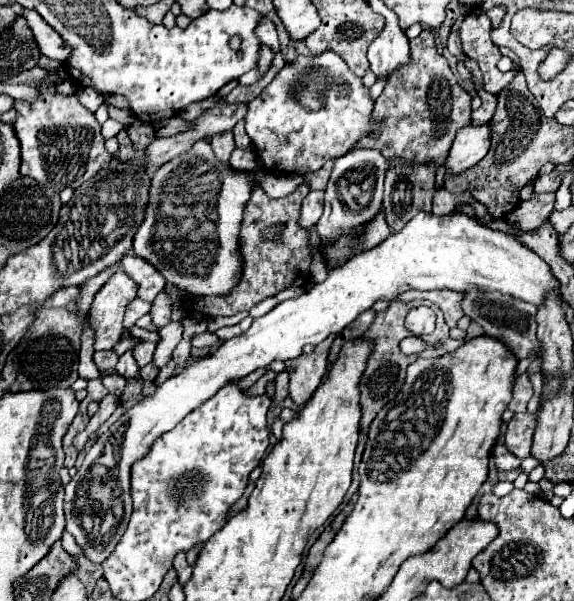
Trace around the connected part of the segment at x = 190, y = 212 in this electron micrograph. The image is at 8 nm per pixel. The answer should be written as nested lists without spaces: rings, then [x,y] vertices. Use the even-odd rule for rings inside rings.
[[[210,140],[196,142],[192,150],[172,158],[154,172],[146,218],[132,242],[134,256],[150,262],[182,296],[230,294],[242,276],[238,230],[252,188],[260,186],[270,198],[278,199],[292,194],[302,182],[304,176],[292,174],[236,172],[216,160]]]

